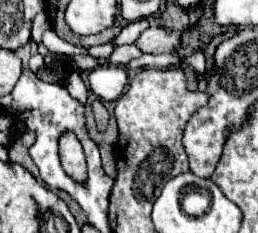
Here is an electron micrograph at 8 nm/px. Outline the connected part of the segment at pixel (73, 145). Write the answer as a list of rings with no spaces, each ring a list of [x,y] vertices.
[[[66,132],[59,139],[59,157],[64,171],[76,182],[87,179],[85,154],[77,135]]]

